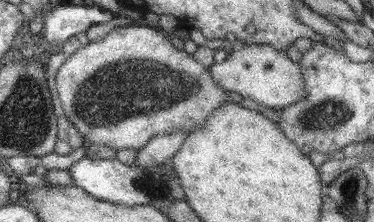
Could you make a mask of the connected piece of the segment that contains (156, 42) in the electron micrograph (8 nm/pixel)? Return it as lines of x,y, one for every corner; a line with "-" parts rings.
117,26
101,40
91,42
69,56
55,74
55,89
60,108
83,140
91,145
105,145
119,149
139,150
155,134
175,130
195,132
215,112
219,104
227,101
227,92
211,78
204,67
184,50
176,50
169,43
166,33
158,27

